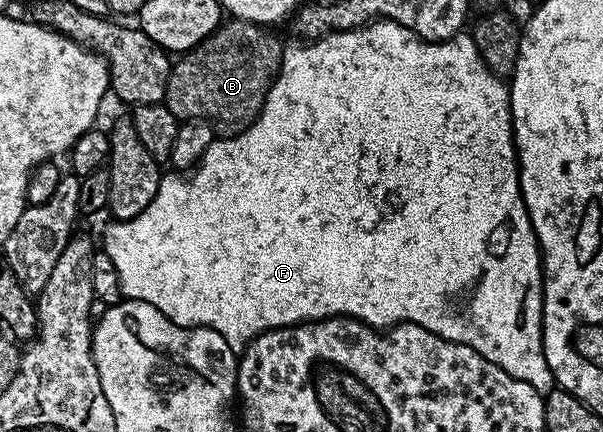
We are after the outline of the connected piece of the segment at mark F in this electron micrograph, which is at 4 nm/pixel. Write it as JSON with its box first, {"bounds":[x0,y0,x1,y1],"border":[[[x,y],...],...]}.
{"bounds":[102,20,556,396],"border":[[[379,20],[371,22],[369,26],[360,26],[357,30],[336,30],[329,34],[323,34],[321,38],[297,41],[291,46],[289,43],[283,49],[280,72],[264,100],[264,108],[249,128],[238,134],[215,137],[208,152],[204,152],[202,161],[193,167],[189,173],[163,173],[160,188],[156,192],[152,204],[148,204],[148,208],[144,208],[144,212],[140,212],[140,216],[127,222],[111,221],[112,224],[107,228],[102,242],[106,245],[103,246],[105,254],[112,256],[112,264],[116,264],[116,272],[120,272],[120,288],[123,299],[152,304],[178,326],[206,326],[210,330],[220,332],[220,336],[224,336],[224,340],[228,340],[228,348],[232,348],[232,352],[237,355],[241,355],[246,345],[264,332],[279,330],[285,326],[298,326],[302,322],[321,322],[323,318],[337,318],[339,316],[357,318],[365,326],[375,328],[389,328],[404,322],[411,322],[420,328],[428,328],[428,332],[432,332],[444,340],[470,346],[476,352],[480,352],[480,356],[484,356],[489,362],[496,364],[504,372],[508,372],[508,376],[512,376],[516,380],[524,380],[524,384],[532,384],[532,388],[536,388],[538,394],[544,396],[549,390],[555,389],[556,383],[548,368],[548,360],[544,356],[544,348],[542,347],[542,252],[538,249],[538,241],[534,235],[522,193],[518,191],[518,156],[514,152],[514,129],[512,128],[512,112],[510,111],[509,85],[503,79],[496,77],[486,67],[473,37],[466,32],[449,38],[446,42],[428,42],[416,32],[412,32],[400,24]]]}

